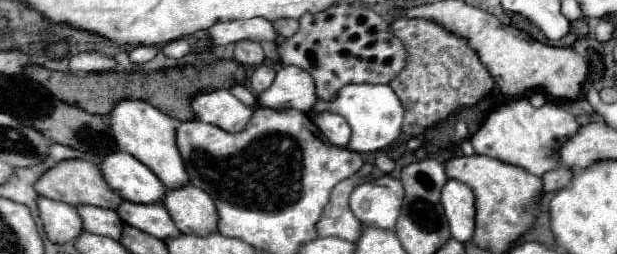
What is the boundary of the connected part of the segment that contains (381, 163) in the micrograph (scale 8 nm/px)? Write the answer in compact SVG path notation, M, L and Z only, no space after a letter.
M379 150L379 152L375 152L375 166L377 166L383 174L389 174L389 172L395 168L395 162L393 162L383 150Z

